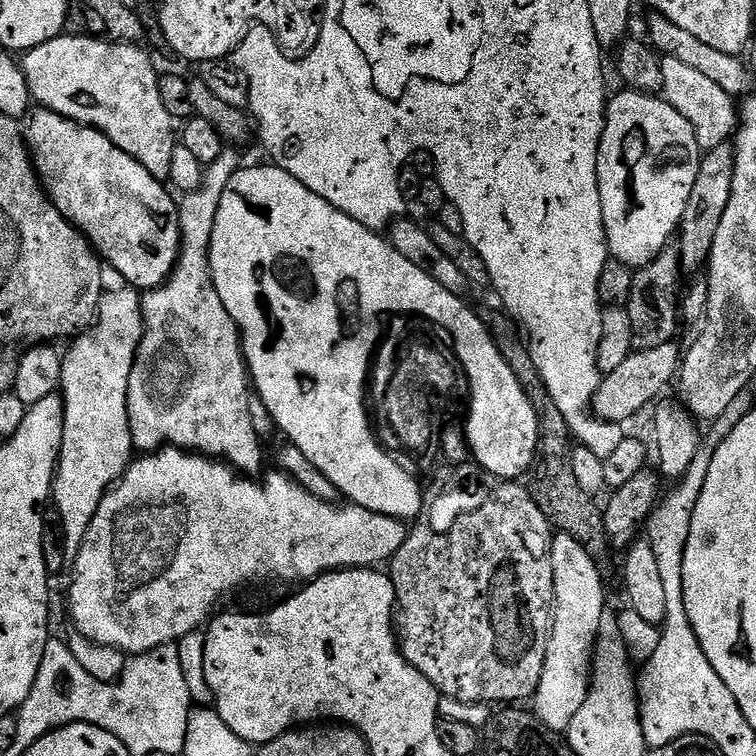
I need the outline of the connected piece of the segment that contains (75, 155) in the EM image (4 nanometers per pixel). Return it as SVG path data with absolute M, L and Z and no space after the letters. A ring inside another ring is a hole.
M49 108L33 111L28 122L28 155L52 205L87 236L101 261L114 266L131 287L157 288L162 283L161 181L154 179L150 170L130 158L130 154L118 150L118 146L96 128L88 128Z

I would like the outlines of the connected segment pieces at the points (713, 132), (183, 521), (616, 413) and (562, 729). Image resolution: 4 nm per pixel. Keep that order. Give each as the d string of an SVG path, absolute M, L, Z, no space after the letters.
M669 56L661 59L662 66L662 93L674 110L682 118L686 118L690 131L696 139L697 149L709 150L716 146L722 146L733 139L738 128L738 104L733 96L726 94L722 86L717 86L711 78L706 78L699 70L678 62L678 58Z
M165 446L158 452L141 455L133 459L124 470L124 475L115 485L105 492L94 518L84 535L82 546L74 554L72 568L72 585L68 588L68 612L72 615L75 631L107 648L117 648L129 657L141 656L143 652L154 650L163 644L174 644L186 634L201 631L209 623L210 617L217 611L216 603L223 596L252 584L255 580L300 580L311 582L325 572L334 572L346 568L372 568L380 563L391 561L396 551L406 542L410 528L405 521L390 518L386 514L371 512L365 508L344 506L336 502L320 500L310 494L301 484L297 484L291 476L283 471L275 470L265 478L264 484L259 484L256 478L249 478L235 468L215 459L199 454L186 452L182 448Z
M673 342L663 344L662 346L654 346L654 350L642 350L641 352L633 351L631 356L626 358L626 362L622 362L622 366L618 366L618 370L607 373L601 379L598 390L592 399L592 407L590 409L593 417L597 420L604 420L608 424L627 425L627 420L632 420L644 407L655 405L667 393L667 388L673 387L674 381L677 379L680 365L682 363L682 349L679 343Z
M556 532L552 538L552 565L554 566L554 594L552 633L546 650L546 666L542 682L534 697L534 715L551 732L567 733L574 714L586 702L588 687L592 684L592 651L596 649L598 622L606 611L604 580L600 577L597 557L589 554L570 534Z

